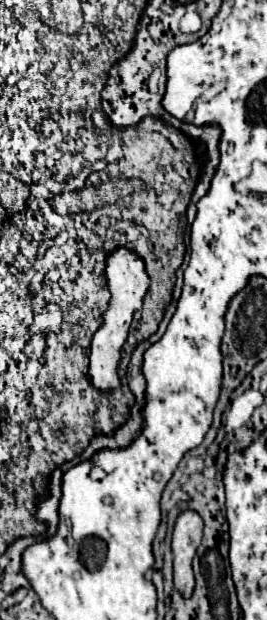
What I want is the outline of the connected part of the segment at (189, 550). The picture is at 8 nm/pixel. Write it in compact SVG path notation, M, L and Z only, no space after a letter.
M181 512L173 530L173 582L183 598L189 598L195 588L191 560L203 538L203 520L197 512Z

